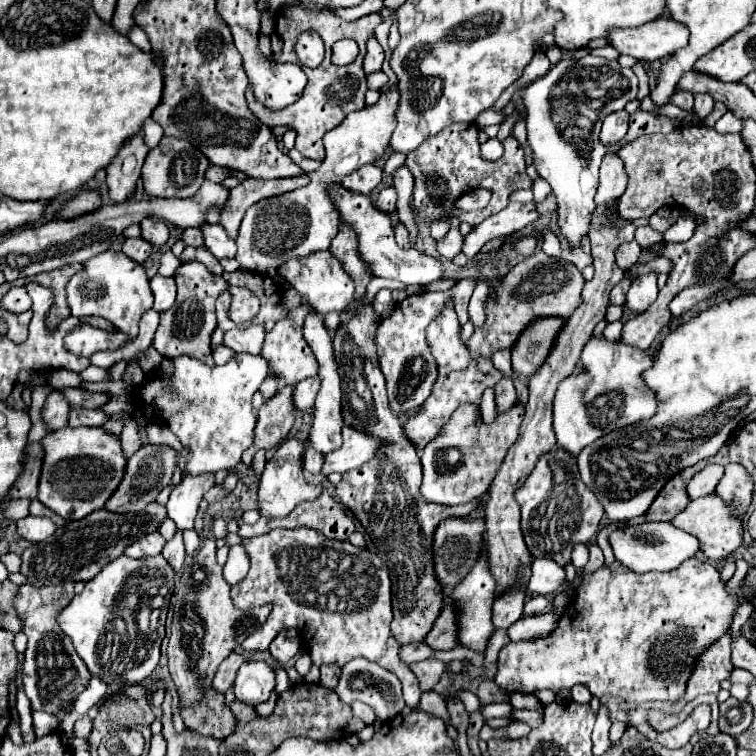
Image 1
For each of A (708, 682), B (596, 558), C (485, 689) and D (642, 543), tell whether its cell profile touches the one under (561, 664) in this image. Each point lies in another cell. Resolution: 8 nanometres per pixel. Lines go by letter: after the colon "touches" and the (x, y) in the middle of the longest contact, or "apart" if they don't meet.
A: touches (693, 664)
B: touches (592, 571)
C: touches (500, 687)
D: touches (651, 571)

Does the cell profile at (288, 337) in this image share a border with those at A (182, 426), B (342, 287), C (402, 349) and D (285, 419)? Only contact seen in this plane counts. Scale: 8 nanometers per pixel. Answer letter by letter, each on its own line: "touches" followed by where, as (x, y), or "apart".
A: touches (266, 360)
B: touches (309, 303)
C: apart
D: touches (288, 383)

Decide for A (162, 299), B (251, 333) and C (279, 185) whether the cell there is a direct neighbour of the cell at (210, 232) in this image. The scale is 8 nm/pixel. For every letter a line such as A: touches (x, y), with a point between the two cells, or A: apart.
A: apart
B: apart
C: touches (226, 231)

